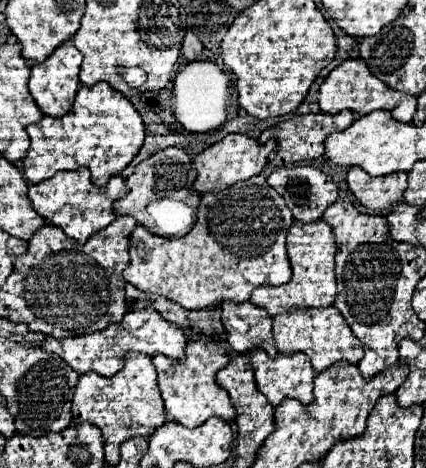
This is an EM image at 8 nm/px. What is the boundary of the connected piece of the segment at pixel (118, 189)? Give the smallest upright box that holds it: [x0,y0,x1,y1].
[29,170,127,244]

